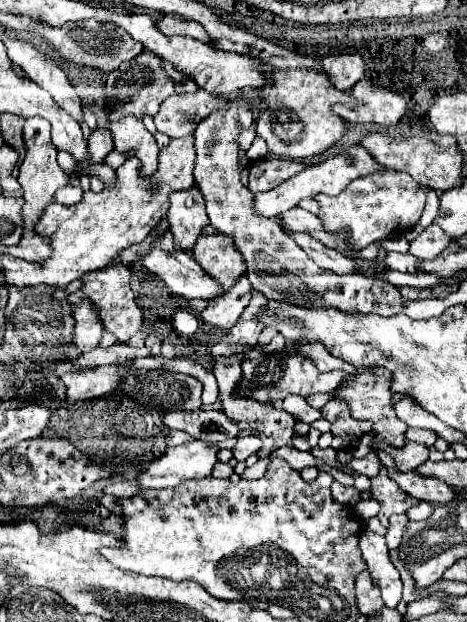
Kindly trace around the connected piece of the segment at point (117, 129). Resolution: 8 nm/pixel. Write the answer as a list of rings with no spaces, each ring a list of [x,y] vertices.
[[[124,115],[118,121],[108,121],[108,129],[114,137],[114,145],[118,151],[134,153],[136,159],[140,159],[140,177],[152,179],[158,169],[158,145],[152,133],[144,127],[140,117]]]

